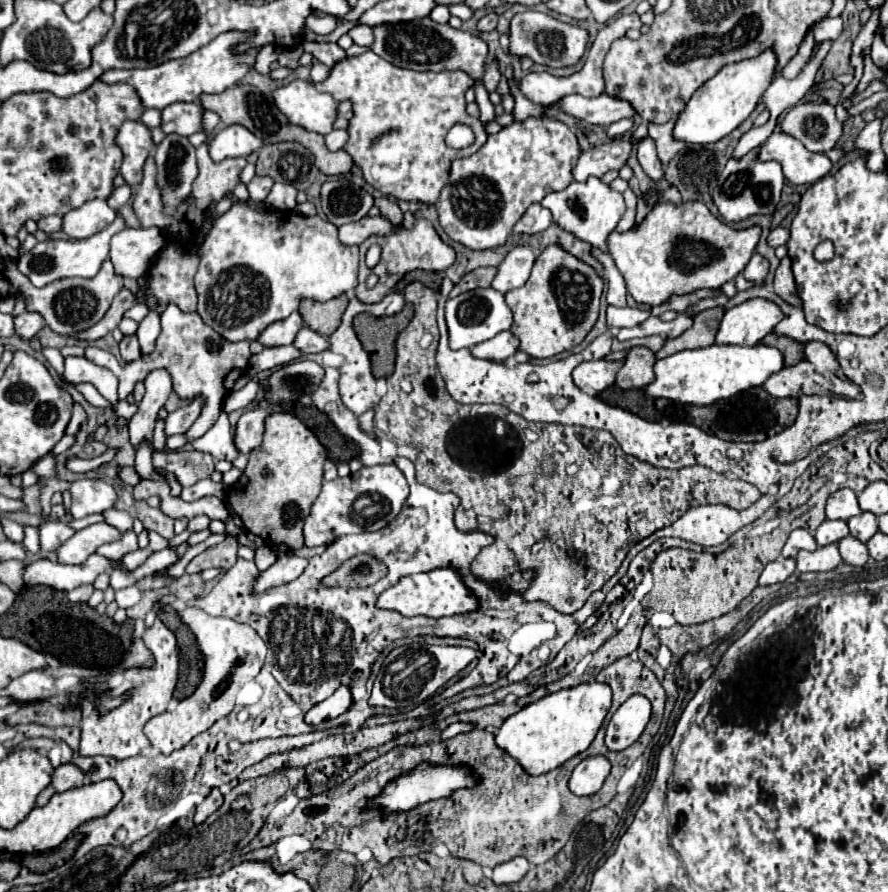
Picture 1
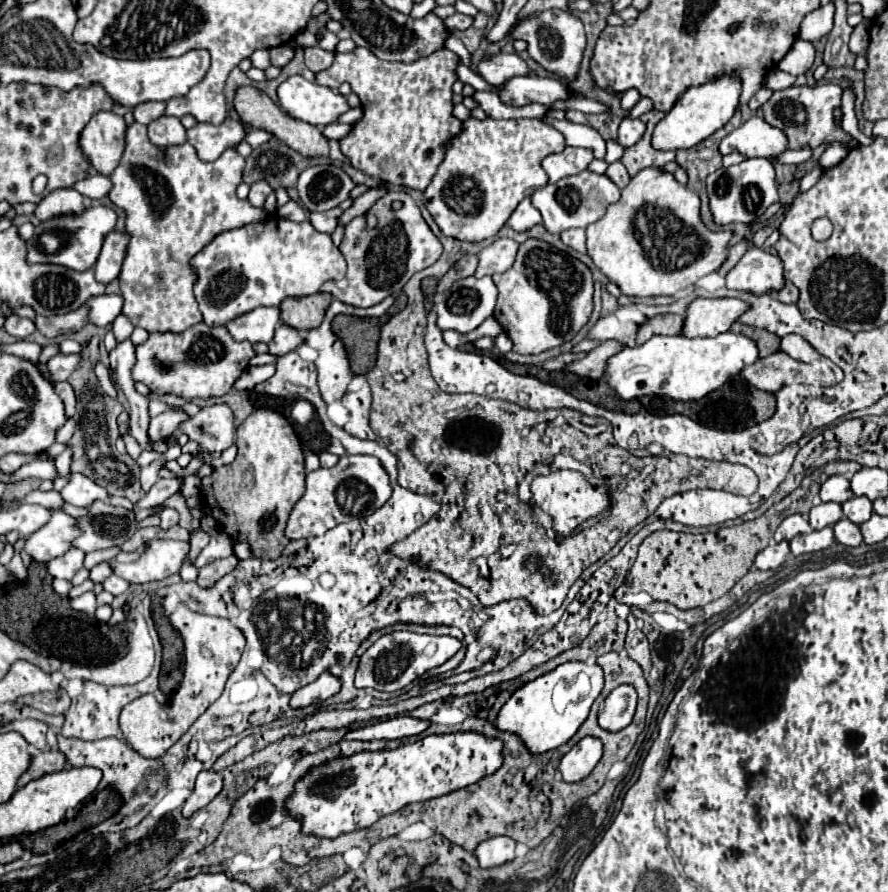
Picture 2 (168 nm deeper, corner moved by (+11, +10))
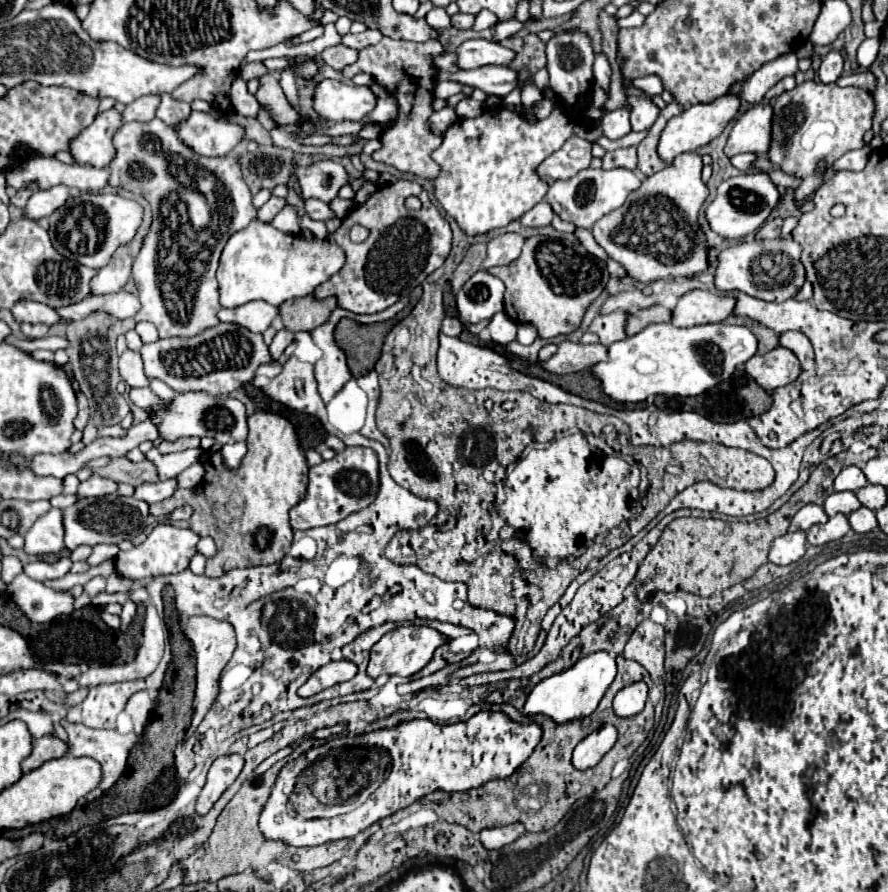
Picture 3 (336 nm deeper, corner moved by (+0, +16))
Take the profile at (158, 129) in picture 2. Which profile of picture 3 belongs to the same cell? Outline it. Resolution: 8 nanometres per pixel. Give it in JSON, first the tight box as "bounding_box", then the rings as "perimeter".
{"bounding_box":[156,94,190,130],"perimeter":[[[162,94],[162,102],[156,112],[156,118],[160,118],[164,124],[168,124],[170,128],[176,130],[178,124],[182,124],[182,120],[186,120],[186,116],[190,116],[190,104],[172,100],[170,94]]]}

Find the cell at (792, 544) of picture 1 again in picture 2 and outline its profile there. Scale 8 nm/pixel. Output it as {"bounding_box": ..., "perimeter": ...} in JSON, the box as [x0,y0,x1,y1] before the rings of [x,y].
{"bounding_box":[775,514,813,542],"perimeter":[[[791,514],[791,516],[787,516],[787,518],[779,524],[779,528],[777,528],[777,532],[775,532],[775,540],[777,540],[777,542],[781,542],[781,540],[791,540],[793,536],[805,534],[805,532],[811,532],[811,530],[813,530],[813,528],[809,526],[807,516],[803,516],[803,514]]]}

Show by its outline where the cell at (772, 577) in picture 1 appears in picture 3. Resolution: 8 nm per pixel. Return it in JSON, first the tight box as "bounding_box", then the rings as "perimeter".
{"bounding_box":[770,530,806,566],"perimeter":[[[802,530],[798,532],[786,532],[784,536],[776,538],[770,546],[770,562],[778,566],[792,564],[800,560],[806,552],[806,534]]]}

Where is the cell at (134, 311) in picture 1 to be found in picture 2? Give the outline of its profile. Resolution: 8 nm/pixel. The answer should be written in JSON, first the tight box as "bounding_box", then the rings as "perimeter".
{"bounding_box":[85,294,123,326],"perimeter":[[[101,294],[89,298],[85,304],[89,308],[87,322],[95,326],[109,326],[121,314],[123,298],[119,294]]]}

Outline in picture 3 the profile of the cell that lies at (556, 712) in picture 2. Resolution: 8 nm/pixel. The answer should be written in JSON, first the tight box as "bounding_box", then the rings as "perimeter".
{"bounding_box":[522,652,616,724],"perimeter":[[[594,652],[590,656],[584,656],[576,660],[570,668],[564,668],[562,672],[556,672],[544,678],[542,682],[538,682],[528,694],[522,714],[524,716],[544,714],[544,716],[550,716],[556,724],[568,724],[570,720],[582,720],[596,710],[598,702],[602,700],[604,692],[612,684],[614,676],[616,676],[616,662],[608,652]]]}

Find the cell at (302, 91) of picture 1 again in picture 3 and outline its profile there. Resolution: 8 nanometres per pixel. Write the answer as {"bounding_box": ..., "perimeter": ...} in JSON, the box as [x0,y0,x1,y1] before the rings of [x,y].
{"bounding_box":[312,80,376,122],"perimeter":[[[322,80],[314,88],[312,108],[330,122],[360,122],[376,106],[376,96],[368,86]]]}

